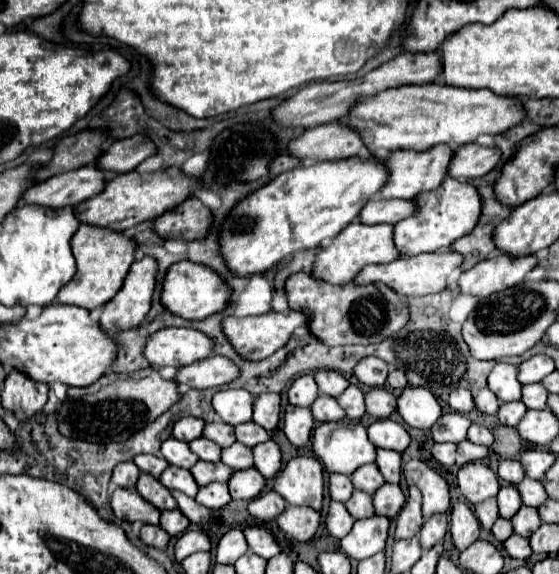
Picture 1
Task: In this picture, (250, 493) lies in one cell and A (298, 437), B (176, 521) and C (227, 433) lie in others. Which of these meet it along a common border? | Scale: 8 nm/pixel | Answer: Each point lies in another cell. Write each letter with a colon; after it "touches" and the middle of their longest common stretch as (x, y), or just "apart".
A: apart
B: apart
C: apart

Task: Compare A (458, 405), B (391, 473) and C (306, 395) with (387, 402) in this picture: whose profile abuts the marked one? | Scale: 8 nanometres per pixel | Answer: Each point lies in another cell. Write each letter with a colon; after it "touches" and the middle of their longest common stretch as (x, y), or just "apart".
A: apart
B: apart
C: apart

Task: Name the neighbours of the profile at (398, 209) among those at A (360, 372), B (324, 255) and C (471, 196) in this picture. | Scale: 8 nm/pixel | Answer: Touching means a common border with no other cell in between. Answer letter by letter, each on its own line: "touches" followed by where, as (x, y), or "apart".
A: apart
B: touches (376, 224)
C: touches (408, 215)

